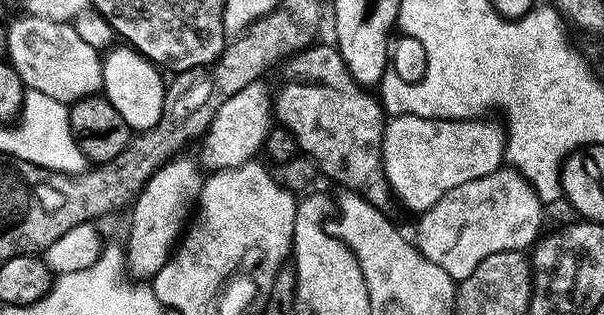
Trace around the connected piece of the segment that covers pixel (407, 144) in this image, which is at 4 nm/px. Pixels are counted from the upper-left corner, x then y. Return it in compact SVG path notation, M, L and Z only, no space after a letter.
M399 114L390 117L385 123L385 135L381 141L381 159L383 160L383 168L385 169L385 179L389 181L389 188L394 199L397 198L409 210L417 210L416 212L424 212L429 210L435 204L435 200L439 200L447 192L451 192L451 188L459 188L459 184L467 184L467 180L479 180L483 176L487 176L491 172L502 169L505 159L505 141L506 127L500 121L485 122L484 117L480 118L420 118L419 116L411 116L410 114Z

